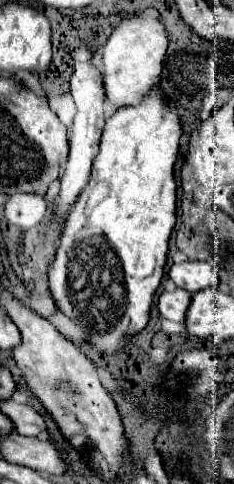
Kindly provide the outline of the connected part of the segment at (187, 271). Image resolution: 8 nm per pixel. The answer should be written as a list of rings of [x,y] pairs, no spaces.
[[[186,261],[186,263],[176,263],[170,269],[170,279],[180,287],[190,293],[196,293],[200,289],[212,287],[218,283],[218,275],[214,267],[206,261]]]

